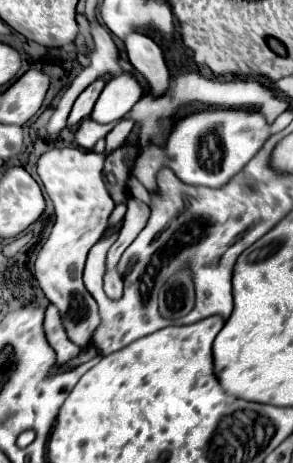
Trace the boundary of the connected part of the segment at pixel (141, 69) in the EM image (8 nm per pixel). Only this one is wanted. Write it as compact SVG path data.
M133 33L125 39L125 47L127 47L127 55L131 65L135 67L135 71L139 75L143 75L143 79L149 83L151 91L163 93L163 89L167 87L167 75L169 75L169 67L165 63L165 55L161 51L161 47L151 41L151 37L141 35L141 33Z

